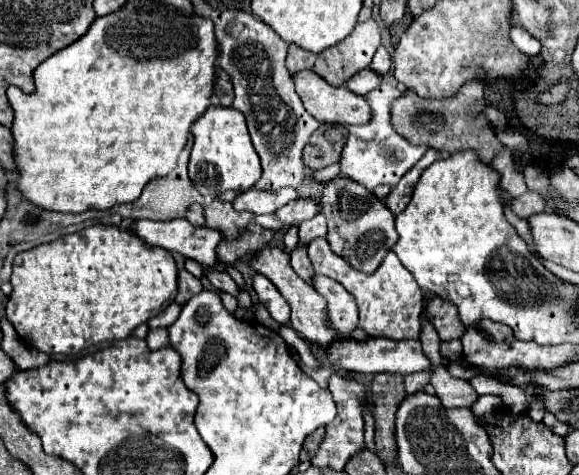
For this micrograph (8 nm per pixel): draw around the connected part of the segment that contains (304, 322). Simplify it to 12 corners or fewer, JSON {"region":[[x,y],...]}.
{"region":[[266,245],[250,259],[288,301],[290,325],[326,347],[326,299],[294,273],[286,251]]}

